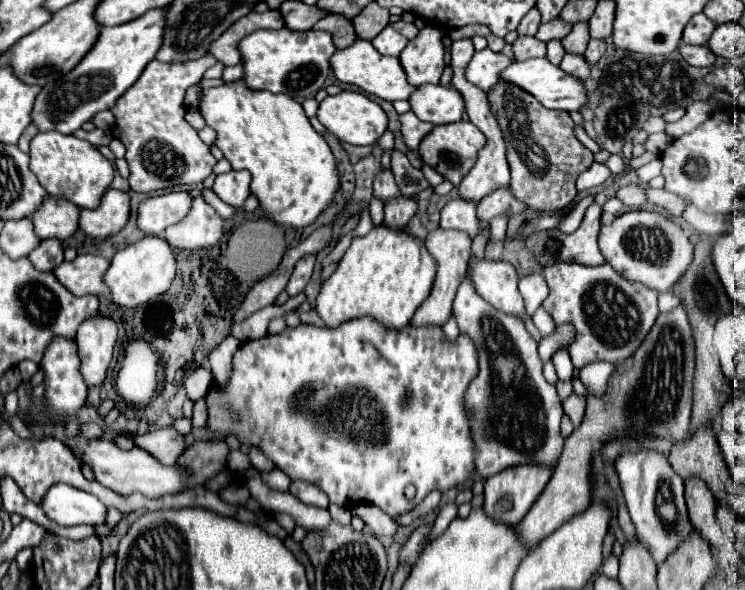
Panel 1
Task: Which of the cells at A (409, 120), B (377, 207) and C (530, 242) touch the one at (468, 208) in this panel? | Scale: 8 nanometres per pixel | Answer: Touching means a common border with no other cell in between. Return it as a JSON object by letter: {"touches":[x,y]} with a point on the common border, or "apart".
{"A":"apart","B":"apart","C":"apart"}

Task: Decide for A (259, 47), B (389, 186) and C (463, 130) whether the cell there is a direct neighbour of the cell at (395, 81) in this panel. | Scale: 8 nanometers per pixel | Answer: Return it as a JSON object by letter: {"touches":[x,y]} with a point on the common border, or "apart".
{"A":{"touches":[329,59]},"B":"apart","C":"apart"}

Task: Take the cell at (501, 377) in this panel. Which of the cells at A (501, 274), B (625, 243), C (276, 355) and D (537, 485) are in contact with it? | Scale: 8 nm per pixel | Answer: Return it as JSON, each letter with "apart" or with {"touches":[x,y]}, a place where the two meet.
{"A":{"touches":[495,307]},"B":"apart","C":{"touches":[464,398]},"D":{"touches":[520,465]}}

